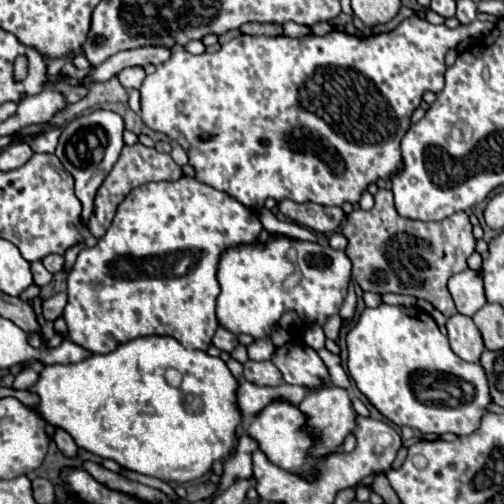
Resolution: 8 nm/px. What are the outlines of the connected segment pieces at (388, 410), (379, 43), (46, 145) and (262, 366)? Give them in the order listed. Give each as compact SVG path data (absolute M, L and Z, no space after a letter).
M380 304L378 308L366 308L362 312L362 316L358 318L358 322L348 330L346 334L346 344L348 344L348 372L350 376L356 380L358 388L362 394L368 396L368 400L394 424L398 426L410 426L422 434L445 434L452 433L456 436L466 436L473 432L476 432L480 428L481 418L488 412L486 408L492 404L492 396L490 396L490 388L488 388L488 380L486 380L486 372L480 364L474 364L474 362L464 362L460 360L450 344L448 344L448 338L436 328L436 322L432 320L432 316L428 312L424 312L422 308L414 306L414 308L404 308L404 306L390 306L390 304Z
M418 16L406 18L404 22L400 22L398 28L394 28L392 32L386 34L376 34L370 38L356 38L352 34L346 32L336 32L332 30L326 36L306 36L306 38L288 38L288 36L276 36L276 38L266 38L266 36L238 36L230 42L226 42L218 52L214 54L190 54L184 48L174 48L170 60L166 60L164 64L160 64L156 68L154 74L144 78L144 84L140 86L140 94L142 94L142 120L148 128L156 130L156 132L164 132L170 140L176 140L190 158L190 164L196 170L196 178L216 190L228 192L230 196L234 196L236 200L240 200L244 206L260 212L264 206L266 198L274 198L274 200L294 200L294 202L314 202L320 206L342 206L344 202L356 204L360 200L360 194L368 188L368 184L376 182L378 178L388 180L394 174L400 174L404 170L404 160L400 154L400 142L406 136L406 132L410 130L412 122L410 116L416 108L420 108L422 104L422 96L424 92L440 92L444 88L444 72L446 72L446 52L450 48L456 48L462 40L476 36L482 38L486 36L496 24L494 22L472 22L468 26L456 26L456 28L446 28L446 26L434 26Z
M50 130L50 132L34 138L32 140L32 150L34 152L48 152L48 154L52 154L58 144L58 136L60 136L60 130Z
M248 360L244 364L244 378L258 386L280 386L282 384L282 374L270 360L264 360L264 362Z

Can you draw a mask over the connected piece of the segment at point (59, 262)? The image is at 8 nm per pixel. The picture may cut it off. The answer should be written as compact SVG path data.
M56 254L46 256L46 258L42 260L42 264L46 266L46 270L48 270L50 274L58 274L58 272L64 270L64 258L62 258L62 256L56 256Z

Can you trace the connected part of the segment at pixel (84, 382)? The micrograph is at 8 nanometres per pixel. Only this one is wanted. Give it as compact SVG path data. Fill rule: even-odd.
M146 336L120 344L110 354L92 354L76 364L44 366L38 382L30 388L40 402L34 410L54 428L66 430L78 448L100 458L110 458L122 468L160 478L164 482L190 482L212 468L214 460L228 456L234 446L234 426L240 420L236 406L236 378L228 366L200 350L186 350L170 336ZM176 368L182 374L180 386L166 382L166 370Z

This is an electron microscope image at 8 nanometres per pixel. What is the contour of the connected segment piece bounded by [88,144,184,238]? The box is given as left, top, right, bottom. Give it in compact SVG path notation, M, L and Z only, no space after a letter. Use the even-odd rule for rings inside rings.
M134 144L134 146L124 146L118 162L114 164L112 172L106 176L104 184L100 186L100 192L96 194L96 200L94 200L94 214L90 216L88 220L88 230L96 236L96 238L102 238L106 234L106 230L110 228L112 224L112 218L116 214L116 208L118 204L128 196L130 190L134 190L136 186L142 186L146 182L160 182L160 180L180 180L184 174L182 174L182 168L170 158L170 154L162 154L154 148L146 148L142 144Z

